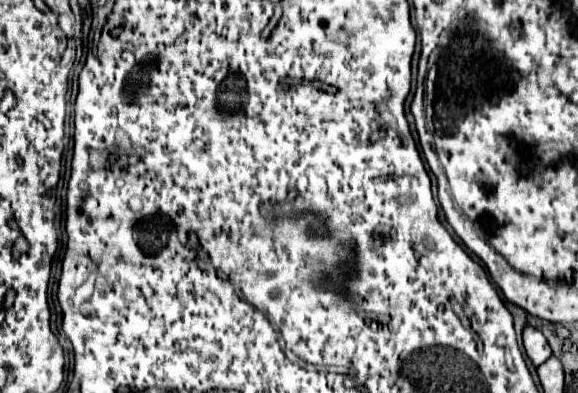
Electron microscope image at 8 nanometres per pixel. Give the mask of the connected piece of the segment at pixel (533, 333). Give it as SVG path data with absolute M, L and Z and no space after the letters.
M525 326L525 330L523 330L523 346L525 346L527 356L531 358L531 362L535 366L543 364L551 356L551 346L549 346L547 338L543 336L541 330L537 330L533 326Z

